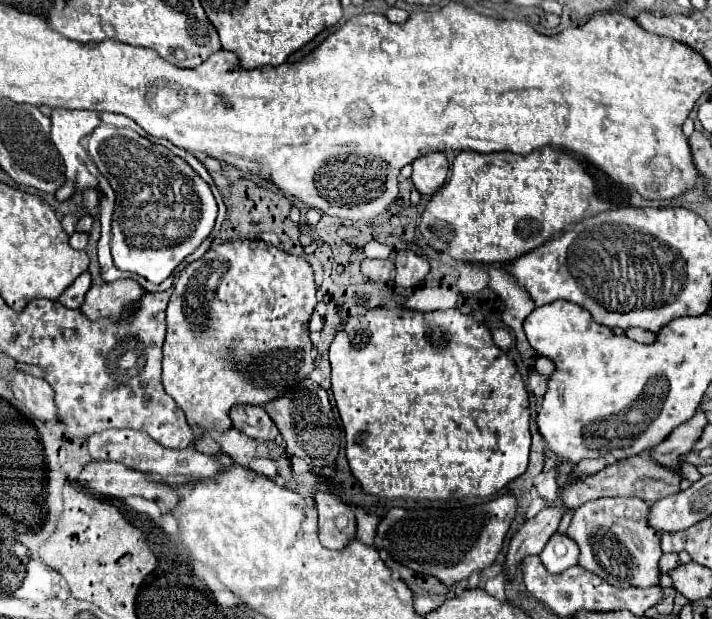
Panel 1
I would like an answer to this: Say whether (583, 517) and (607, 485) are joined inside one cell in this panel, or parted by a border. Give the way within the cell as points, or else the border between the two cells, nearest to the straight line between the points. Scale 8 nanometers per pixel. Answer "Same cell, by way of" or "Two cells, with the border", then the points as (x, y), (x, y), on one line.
Two cells, with the border (574, 510), (585, 503), (602, 498), (636, 497), (650, 504)

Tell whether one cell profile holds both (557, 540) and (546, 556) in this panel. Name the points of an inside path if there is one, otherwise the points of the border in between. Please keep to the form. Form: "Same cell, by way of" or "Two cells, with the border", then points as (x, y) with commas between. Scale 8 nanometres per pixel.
Same cell, by way of (549, 546)

